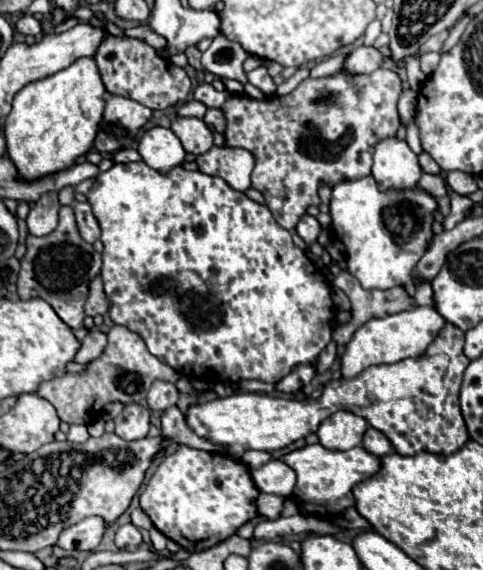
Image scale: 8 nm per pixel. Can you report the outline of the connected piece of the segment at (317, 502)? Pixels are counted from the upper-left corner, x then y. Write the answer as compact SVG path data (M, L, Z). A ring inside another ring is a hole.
M305 444L303 448L295 448L289 454L283 454L279 460L291 466L297 474L293 498L297 500L303 512L319 520L333 520L345 508L353 506L353 486L373 476L381 466L379 458L369 454L363 446L351 450L327 450L321 444Z

